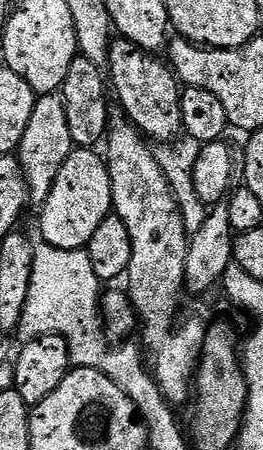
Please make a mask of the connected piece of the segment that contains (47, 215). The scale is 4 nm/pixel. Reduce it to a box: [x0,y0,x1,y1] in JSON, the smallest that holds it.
[40,147,113,249]

